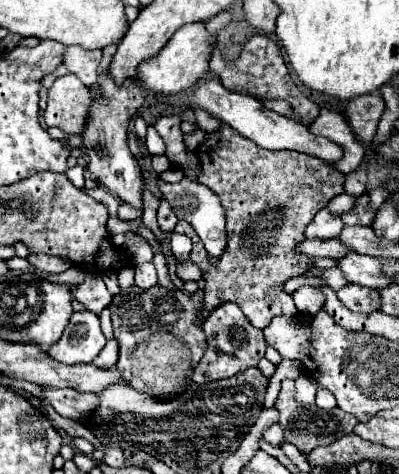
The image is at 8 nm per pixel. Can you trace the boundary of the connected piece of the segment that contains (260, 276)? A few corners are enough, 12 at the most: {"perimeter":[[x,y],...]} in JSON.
{"perimeter":[[206,134],[200,184],[228,248],[200,266],[200,324],[234,302],[256,328],[296,314],[284,282],[312,268],[304,228],[344,174]]}

